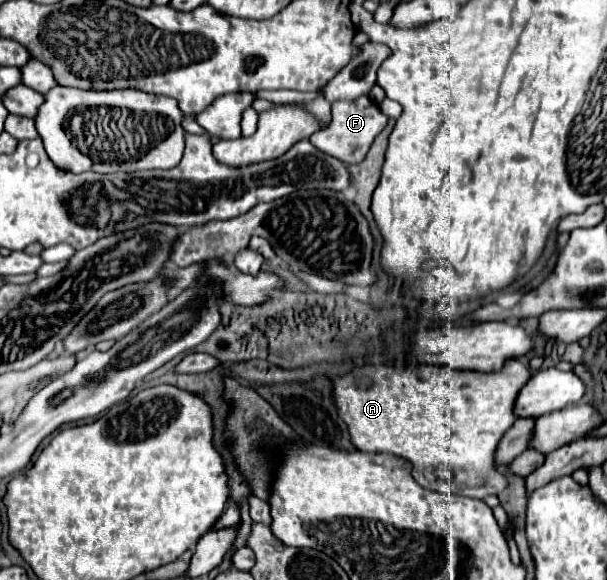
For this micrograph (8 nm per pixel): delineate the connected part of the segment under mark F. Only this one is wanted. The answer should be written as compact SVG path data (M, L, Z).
M361 97L361 99L355 99L353 103L349 101L341 101L341 103L333 103L333 121L327 129L321 129L317 133L311 135L311 143L331 155L331 157L337 157L339 161L347 163L347 165L355 165L355 163L361 163L373 143L373 139L385 129L387 125L387 117L379 111L377 103L371 101L369 97Z

